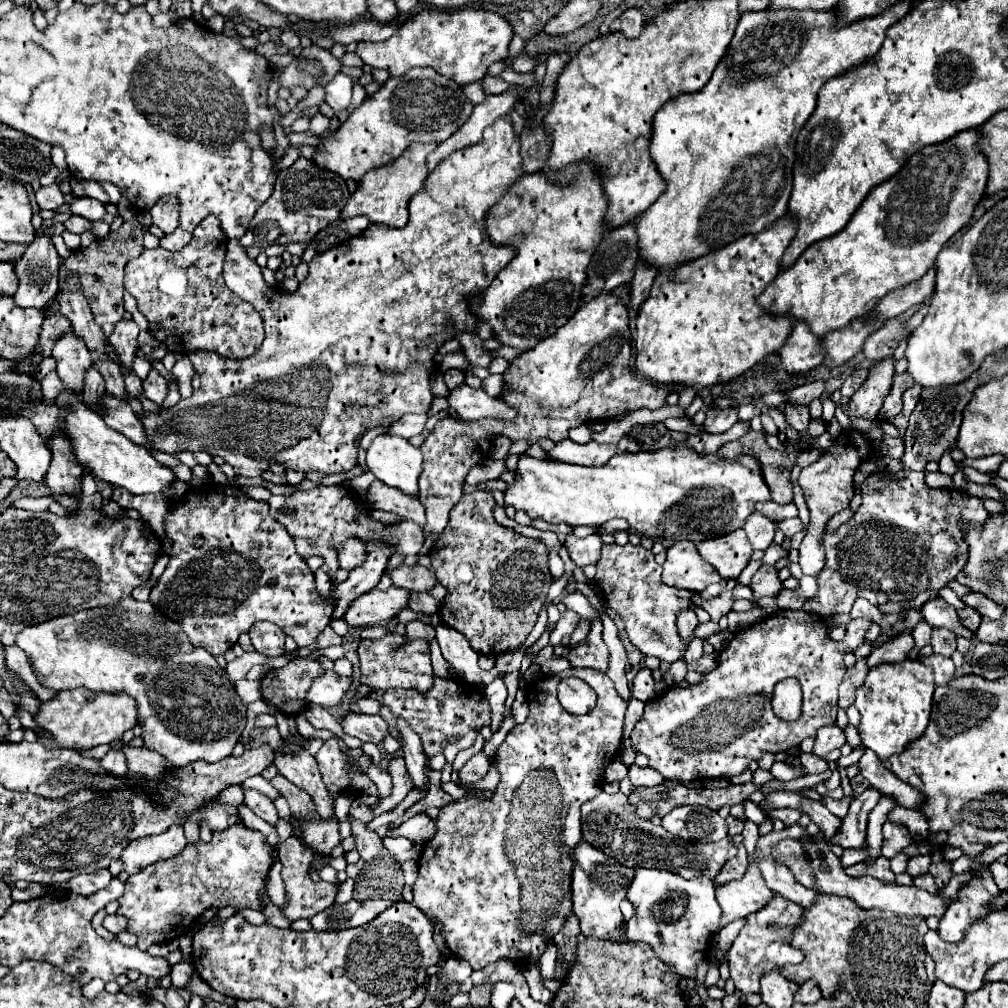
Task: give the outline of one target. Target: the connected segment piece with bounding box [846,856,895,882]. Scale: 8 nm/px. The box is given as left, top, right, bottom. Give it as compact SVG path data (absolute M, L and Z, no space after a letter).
M883 856L870 864L864 864L864 862L854 864L854 866L846 868L846 874L848 874L848 876L854 876L854 878L860 878L860 876L867 875L882 881L895 881L895 874L890 868L890 860Z

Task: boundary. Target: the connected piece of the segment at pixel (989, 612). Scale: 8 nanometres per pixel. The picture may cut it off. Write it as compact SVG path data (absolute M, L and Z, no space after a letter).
M972 592L968 596L962 598L966 602L966 606L978 610L982 616L990 618L990 620L1000 620L1000 616L1004 614L1004 606L996 604L994 600L988 600L988 596L980 596L980 592Z

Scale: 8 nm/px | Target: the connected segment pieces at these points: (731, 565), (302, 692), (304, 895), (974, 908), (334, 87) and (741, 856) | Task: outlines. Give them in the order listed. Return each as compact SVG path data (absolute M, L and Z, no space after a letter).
M740 528L718 538L702 540L698 544L698 552L702 560L708 560L708 564L720 572L722 578L738 578L750 562L752 546Z
M294 658L284 668L278 668L276 676L262 678L262 696L278 710L298 714L306 708L310 682L320 674L324 674L324 670L314 658Z
M290 836L278 846L280 852L280 862L282 862L282 880L286 886L286 906L282 908L282 914L288 920L298 920L298 918L312 918L314 914L322 912L330 904L334 904L334 898L338 894L338 884L332 882L312 882L308 876L310 862L314 858L314 850L308 848L298 840L298 836Z
M978 866L970 872L972 876L980 872L980 880L972 880L968 888L960 888L960 900L956 900L956 904L950 904L948 912L944 912L940 920L938 934L946 942L960 942L972 920L988 914L986 904L1000 892L988 866Z
M338 72L338 74L328 82L328 86L326 86L326 102L328 102L336 112L340 112L340 110L348 108L350 98L352 98L352 80L350 80L346 74Z
M738 844L736 848L738 848L738 854L734 858L730 858L728 864L724 864L724 868L716 874L714 886L720 886L720 884L732 882L732 880L738 880L744 876L746 868L748 868L748 854L746 854L744 844Z

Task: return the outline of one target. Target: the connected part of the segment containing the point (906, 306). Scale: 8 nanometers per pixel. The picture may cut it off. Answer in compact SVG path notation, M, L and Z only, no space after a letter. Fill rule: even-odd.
M932 268L920 280L908 284L906 288L886 294L880 300L880 304L874 308L872 318L892 318L904 314L914 306L920 306L934 292L934 280L936 280L936 270Z

